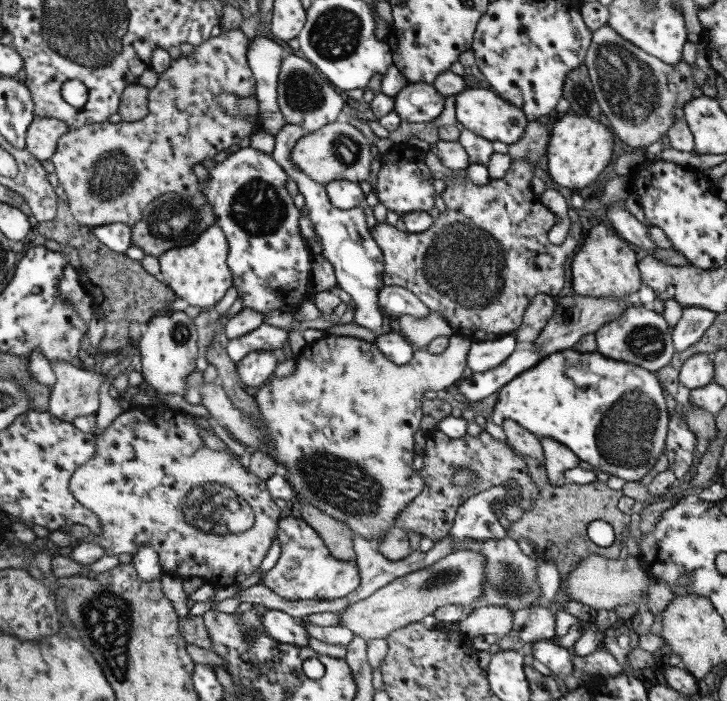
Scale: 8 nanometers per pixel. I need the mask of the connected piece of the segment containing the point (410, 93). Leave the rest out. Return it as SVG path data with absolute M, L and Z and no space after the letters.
M408 83L394 98L393 112L409 123L433 122L443 111L444 97L432 85Z

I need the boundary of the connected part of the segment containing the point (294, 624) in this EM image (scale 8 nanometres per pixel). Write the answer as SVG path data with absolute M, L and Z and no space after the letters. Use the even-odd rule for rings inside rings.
M263 608L260 610L262 611L262 630L265 634L269 634L272 640L295 647L307 647L308 634L296 618L279 611Z

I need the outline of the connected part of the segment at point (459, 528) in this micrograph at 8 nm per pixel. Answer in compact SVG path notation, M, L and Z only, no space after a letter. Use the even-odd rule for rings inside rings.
M503 486L487 488L475 496L469 496L456 510L448 536L455 544L463 540L499 540L505 538L505 529L499 525L496 517L489 509L492 502L499 502L505 498L507 490Z

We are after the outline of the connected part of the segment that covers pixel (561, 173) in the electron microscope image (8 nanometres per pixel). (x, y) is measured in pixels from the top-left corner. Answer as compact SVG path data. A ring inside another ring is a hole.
M567 113L550 130L547 146L547 174L557 185L574 191L596 182L597 176L609 164L613 152L614 134L604 120Z

